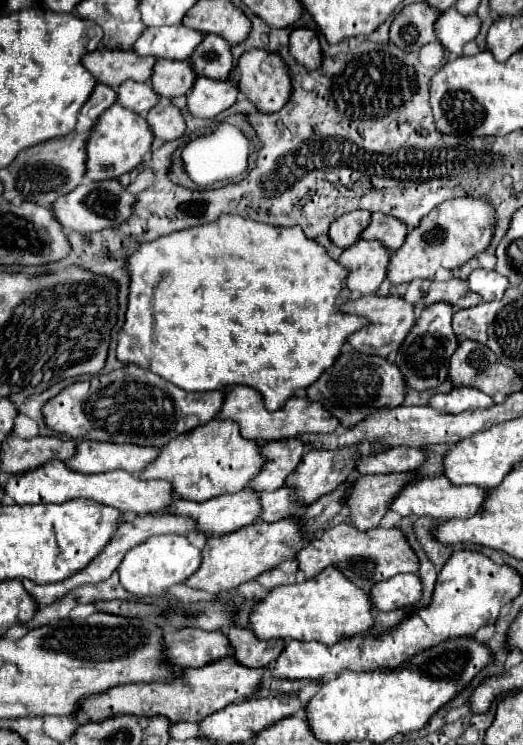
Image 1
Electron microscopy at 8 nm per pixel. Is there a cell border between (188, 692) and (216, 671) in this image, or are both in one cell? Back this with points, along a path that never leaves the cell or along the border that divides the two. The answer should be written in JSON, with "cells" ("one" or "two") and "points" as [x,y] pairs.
{"cells":"one","points":[[205,691]]}

